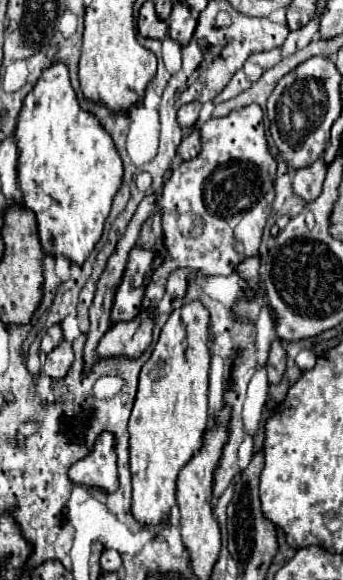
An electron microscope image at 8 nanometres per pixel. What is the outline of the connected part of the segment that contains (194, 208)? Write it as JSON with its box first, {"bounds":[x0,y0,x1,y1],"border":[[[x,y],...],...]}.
{"bounds":[142,104,276,318],"border":[[[250,104],[242,110],[230,112],[226,118],[210,118],[200,128],[202,148],[198,156],[182,162],[180,168],[172,172],[172,176],[166,180],[162,198],[158,202],[158,210],[162,214],[162,230],[168,248],[168,258],[160,268],[154,270],[142,302],[142,310],[154,310],[154,318],[158,314],[156,312],[158,302],[166,292],[166,278],[172,270],[190,268],[190,270],[200,270],[206,276],[218,276],[218,274],[228,276],[234,272],[238,262],[256,256],[262,230],[272,210],[274,178],[276,178],[276,162],[268,152],[262,116],[264,116],[262,108],[258,104]]]}

